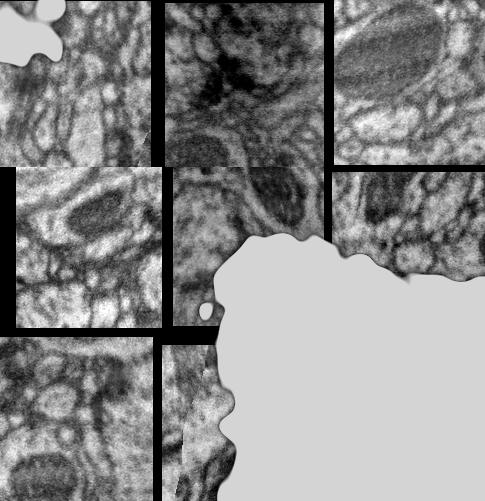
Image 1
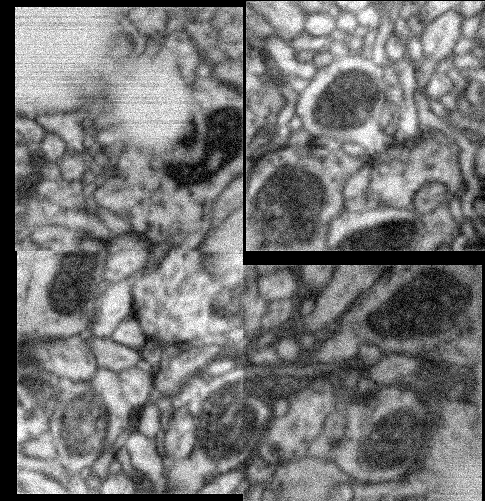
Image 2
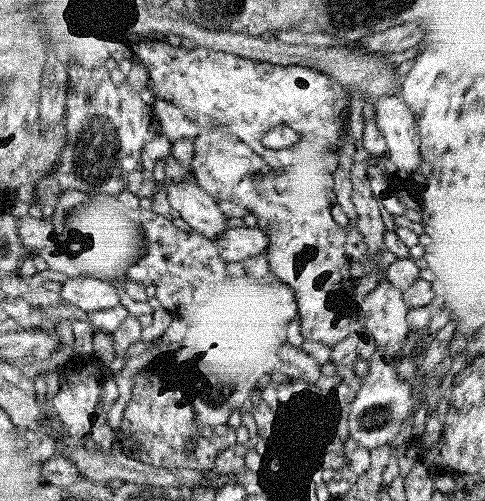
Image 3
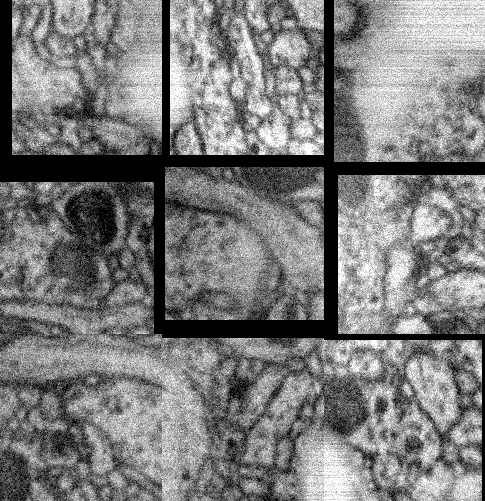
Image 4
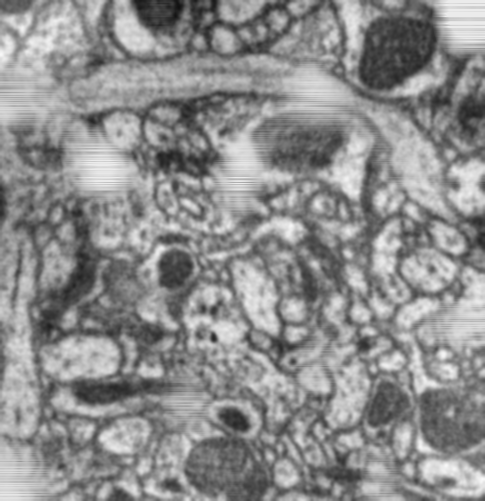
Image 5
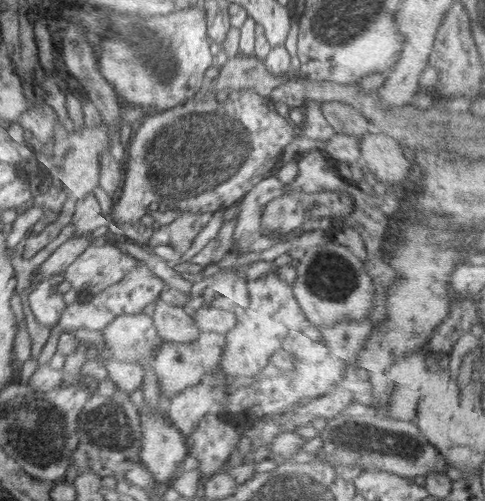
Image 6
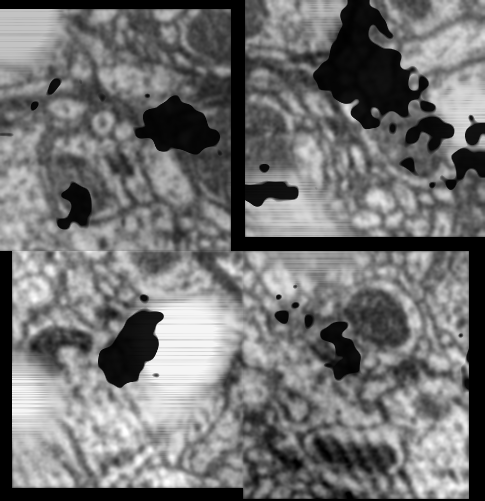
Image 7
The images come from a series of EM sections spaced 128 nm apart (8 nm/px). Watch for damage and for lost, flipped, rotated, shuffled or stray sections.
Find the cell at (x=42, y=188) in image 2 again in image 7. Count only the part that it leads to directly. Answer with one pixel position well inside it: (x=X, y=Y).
(x=206, y=404)

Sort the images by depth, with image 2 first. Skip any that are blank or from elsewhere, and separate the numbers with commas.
2, 7, 1, 3, 4, 5, 6

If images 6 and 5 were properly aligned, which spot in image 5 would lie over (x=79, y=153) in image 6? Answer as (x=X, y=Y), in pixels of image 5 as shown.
(x=434, y=173)

